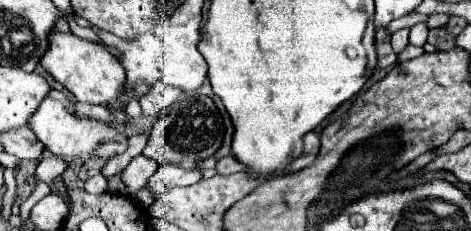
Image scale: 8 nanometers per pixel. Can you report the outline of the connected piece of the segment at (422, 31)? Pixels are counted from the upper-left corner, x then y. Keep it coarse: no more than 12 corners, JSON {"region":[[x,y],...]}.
{"region":[[424,22],[410,29],[409,41],[418,47],[427,42],[429,29]]}

